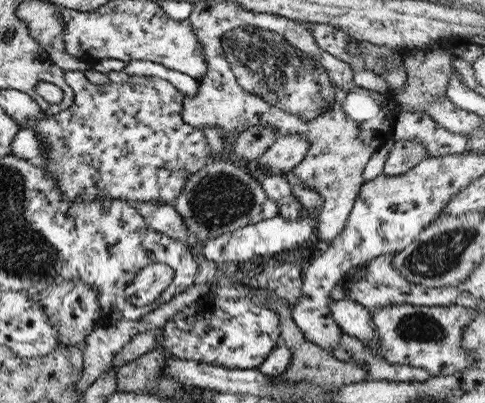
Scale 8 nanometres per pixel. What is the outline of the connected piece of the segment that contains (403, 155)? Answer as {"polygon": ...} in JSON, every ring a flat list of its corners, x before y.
{"polygon":[[395,140,384,161,382,173,388,177,401,175,427,157,427,150,419,140]]}

